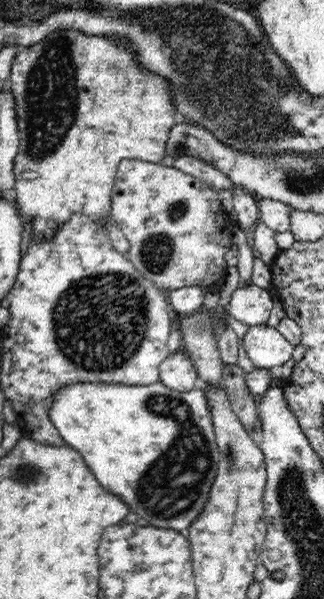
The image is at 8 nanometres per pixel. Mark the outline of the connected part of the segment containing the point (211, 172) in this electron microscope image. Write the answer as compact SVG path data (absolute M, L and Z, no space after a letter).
M194 154L178 156L175 159L174 167L202 180L217 192L221 189L230 189L233 186L227 173Z

